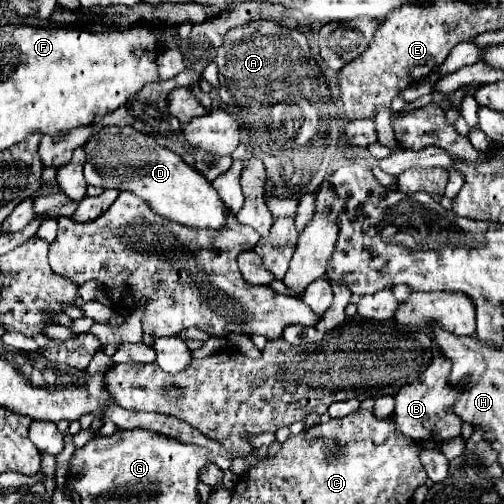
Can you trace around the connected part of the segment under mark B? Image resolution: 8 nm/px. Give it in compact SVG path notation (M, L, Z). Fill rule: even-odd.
M435 351L429 367L425 373L409 385L403 385L395 395L395 421L403 435L411 439L435 439L445 441L449 437L461 435L463 421L455 415L453 405L457 403L461 391L459 387L449 383L451 375L451 361Z

